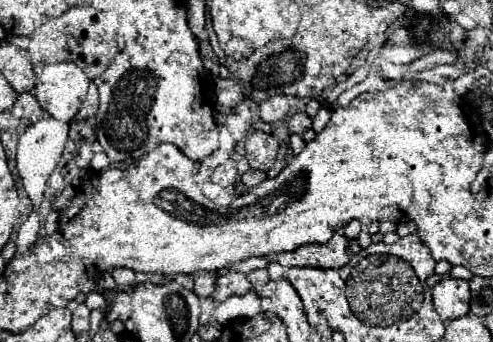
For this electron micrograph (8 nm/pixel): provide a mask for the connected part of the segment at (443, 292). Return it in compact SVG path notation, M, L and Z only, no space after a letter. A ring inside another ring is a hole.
M445 276L431 290L433 310L443 324L467 314L467 290L469 290L467 280L457 280L451 276Z

